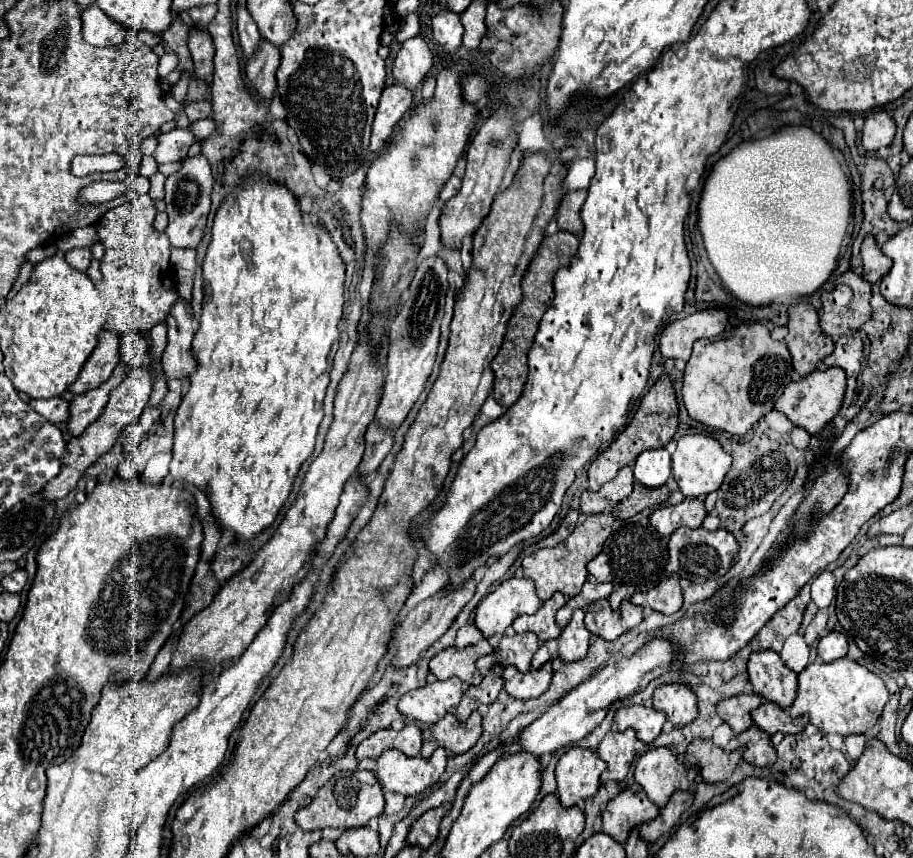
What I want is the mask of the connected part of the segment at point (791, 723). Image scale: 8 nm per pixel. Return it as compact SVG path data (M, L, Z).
M765 701L765 703L761 703L761 707L753 709L751 717L753 717L755 725L769 735L773 735L777 731L781 731L785 735L787 733L801 733L805 729L805 725L809 723L809 715L801 715L795 719L771 701Z

